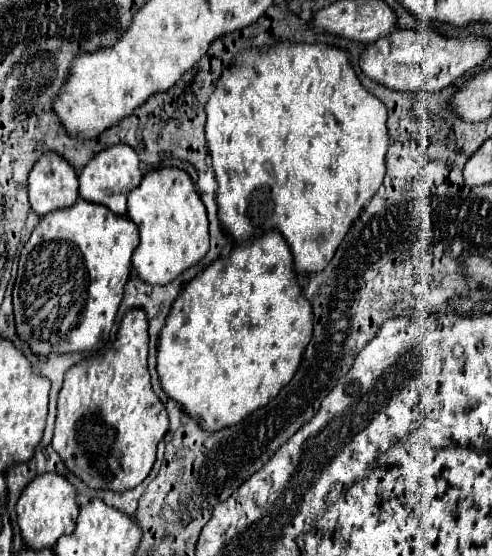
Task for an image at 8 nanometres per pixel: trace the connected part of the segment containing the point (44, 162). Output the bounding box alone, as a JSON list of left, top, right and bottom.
[28,153,78,217]

